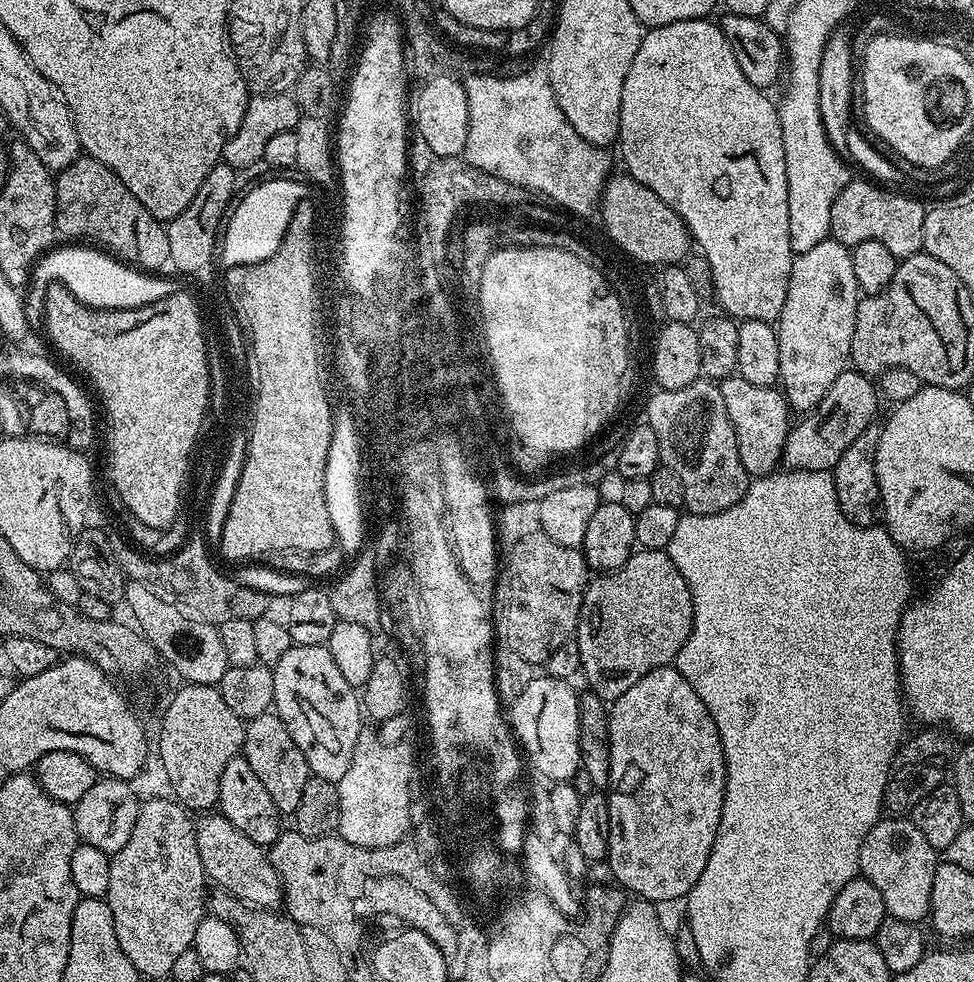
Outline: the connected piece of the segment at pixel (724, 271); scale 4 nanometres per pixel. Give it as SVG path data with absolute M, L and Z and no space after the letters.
M711 19L683 20L670 22L666 26L649 28L640 37L638 54L634 54L634 62L630 62L630 70L622 82L622 106L620 107L620 139L618 149L624 159L627 175L634 177L642 186L654 190L666 206L670 206L682 218L688 228L689 237L699 251L710 262L712 271L712 291L714 300L721 304L723 311L733 320L767 320L776 322L782 314L783 303L786 302L787 284L794 253L790 246L790 202L788 201L788 183L786 182L786 150L782 146L782 126L780 113L774 100L761 89L755 88L742 74L742 66L738 66L738 58L734 58L734 50L724 37L719 23Z

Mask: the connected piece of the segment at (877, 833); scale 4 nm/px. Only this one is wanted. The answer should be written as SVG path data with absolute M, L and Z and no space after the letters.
M882 818L862 842L860 876L882 894L887 915L915 924L929 915L937 861L937 849L926 842L922 830L911 819Z

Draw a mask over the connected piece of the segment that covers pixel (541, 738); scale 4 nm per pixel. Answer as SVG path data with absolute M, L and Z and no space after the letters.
M540 674L510 706L510 727L527 763L529 760L536 772L546 774L555 782L571 781L572 776L581 771L578 742L580 696L572 686L569 681Z

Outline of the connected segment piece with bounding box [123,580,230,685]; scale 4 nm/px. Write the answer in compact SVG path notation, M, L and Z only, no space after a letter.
M128 580L125 583L123 603L128 604L129 610L132 611L131 619L140 635L156 647L157 657L163 663L165 660L181 676L181 681L219 685L222 674L226 674L230 665L217 625L194 622L194 618L186 618L182 610L170 606L170 602L166 602L158 593L150 590L150 586L137 580Z

